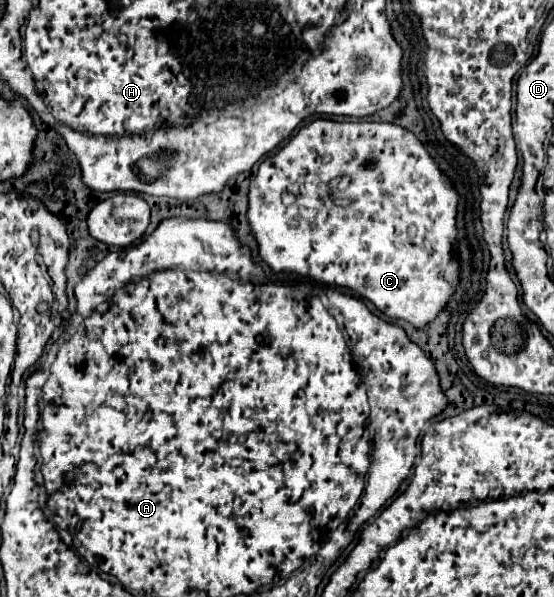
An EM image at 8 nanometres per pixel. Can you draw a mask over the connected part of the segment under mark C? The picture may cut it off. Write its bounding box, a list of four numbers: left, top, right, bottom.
[247,120,459,328]

